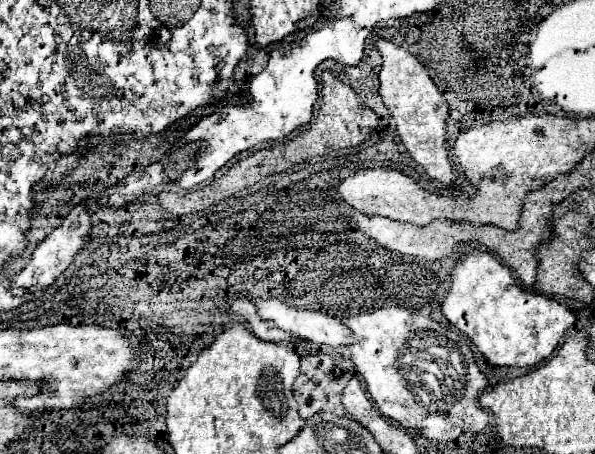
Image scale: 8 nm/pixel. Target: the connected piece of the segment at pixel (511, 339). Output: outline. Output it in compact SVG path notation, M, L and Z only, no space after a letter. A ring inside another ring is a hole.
M481 250L457 258L441 312L463 336L477 344L493 366L533 366L545 360L565 330L575 324L575 314L567 306L519 286L507 266Z

